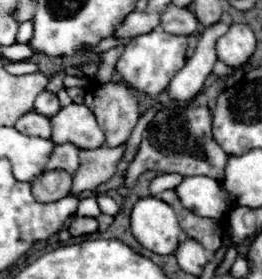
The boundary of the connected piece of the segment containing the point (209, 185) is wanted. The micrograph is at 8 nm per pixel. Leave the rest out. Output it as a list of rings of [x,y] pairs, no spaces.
[[[189,176],[175,190],[181,204],[197,216],[221,220],[231,210],[231,202],[223,184],[209,176]]]

